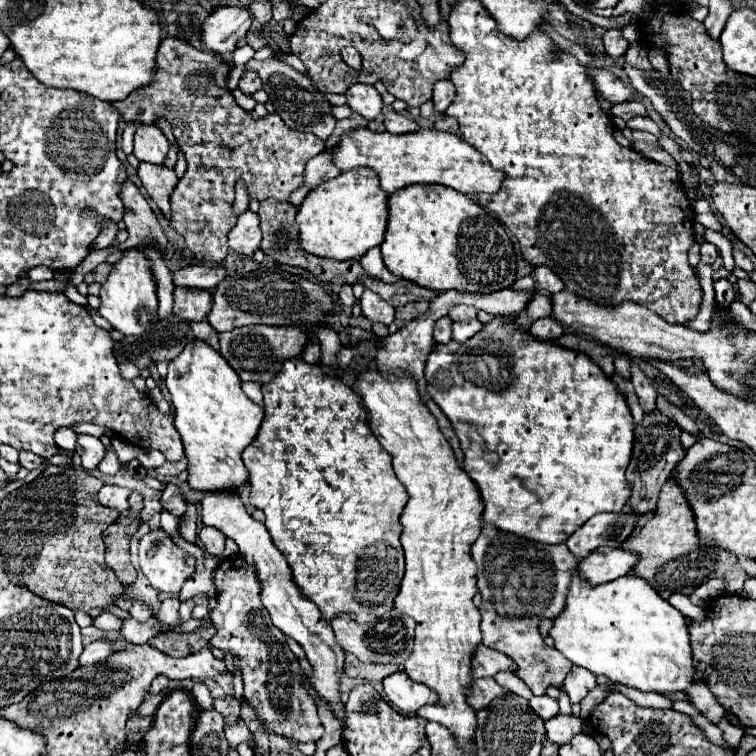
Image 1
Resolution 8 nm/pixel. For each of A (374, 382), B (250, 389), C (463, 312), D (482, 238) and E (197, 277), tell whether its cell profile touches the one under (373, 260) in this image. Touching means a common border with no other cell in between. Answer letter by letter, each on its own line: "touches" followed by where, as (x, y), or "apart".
A: apart
B: apart
C: apart
D: touches (385, 264)
E: apart

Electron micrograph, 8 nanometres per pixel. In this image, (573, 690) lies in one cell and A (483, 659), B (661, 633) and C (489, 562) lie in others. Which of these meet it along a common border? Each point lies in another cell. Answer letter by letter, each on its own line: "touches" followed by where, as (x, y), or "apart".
A: apart
B: touches (586, 668)
C: touches (566, 676)

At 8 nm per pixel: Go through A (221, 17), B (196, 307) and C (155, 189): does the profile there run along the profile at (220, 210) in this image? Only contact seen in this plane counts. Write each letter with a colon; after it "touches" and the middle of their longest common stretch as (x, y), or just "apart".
A: touches (215, 53)
B: apart
C: touches (170, 201)

